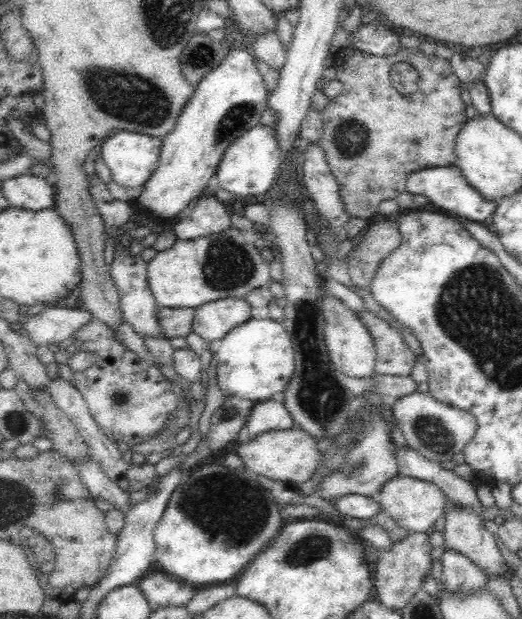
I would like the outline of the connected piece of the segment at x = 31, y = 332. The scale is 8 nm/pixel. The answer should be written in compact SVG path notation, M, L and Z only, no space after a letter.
M47 307L39 314L28 316L23 332L31 343L48 347L71 338L81 326L92 320L91 316L83 308Z

